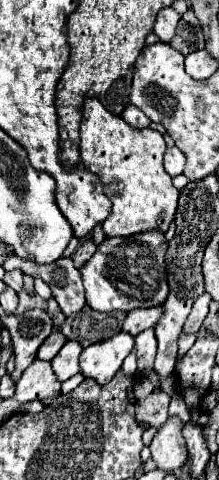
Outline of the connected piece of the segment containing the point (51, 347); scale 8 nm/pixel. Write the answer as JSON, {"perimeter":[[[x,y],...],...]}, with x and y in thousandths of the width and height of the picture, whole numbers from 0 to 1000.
{"perimeter":[[[237,690],[237,694],[219,698],[219,706],[192,715],[192,723],[174,727],[174,748],[228,752],[228,748],[292,723],[301,710],[311,710],[311,706],[292,706],[274,690]]]}

